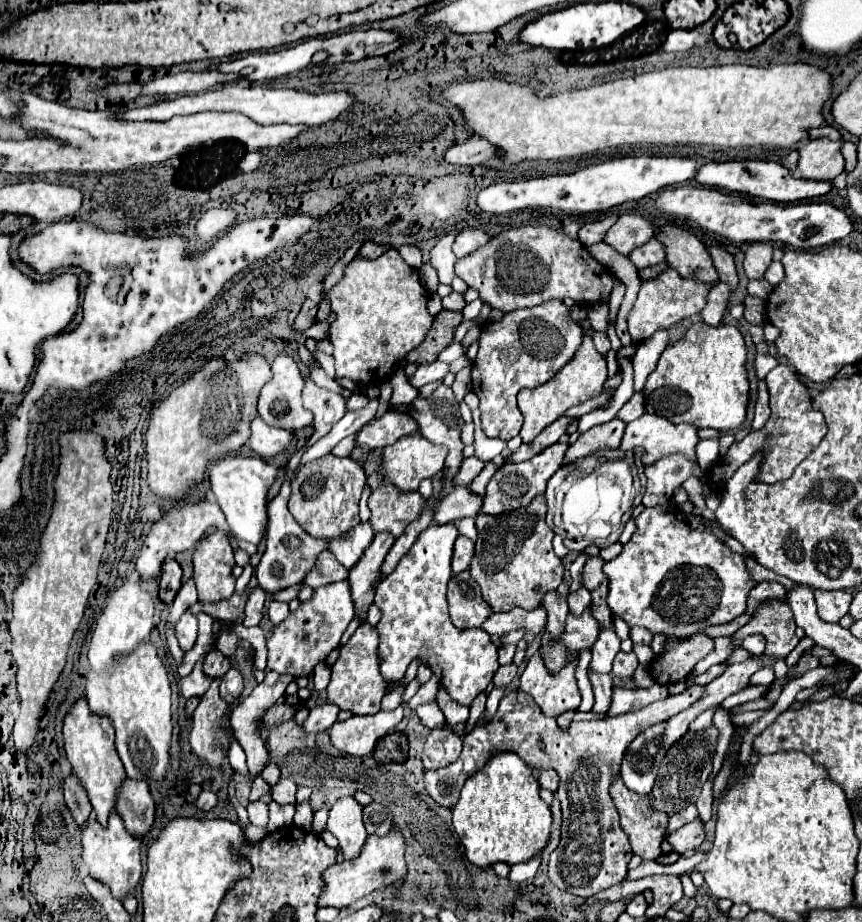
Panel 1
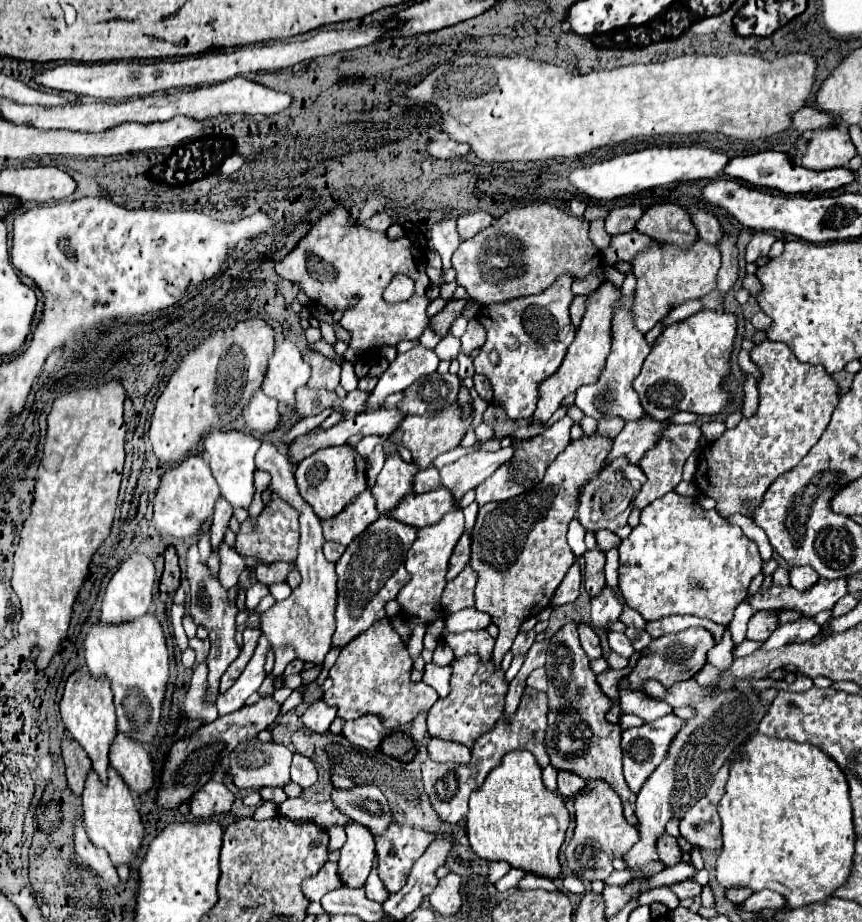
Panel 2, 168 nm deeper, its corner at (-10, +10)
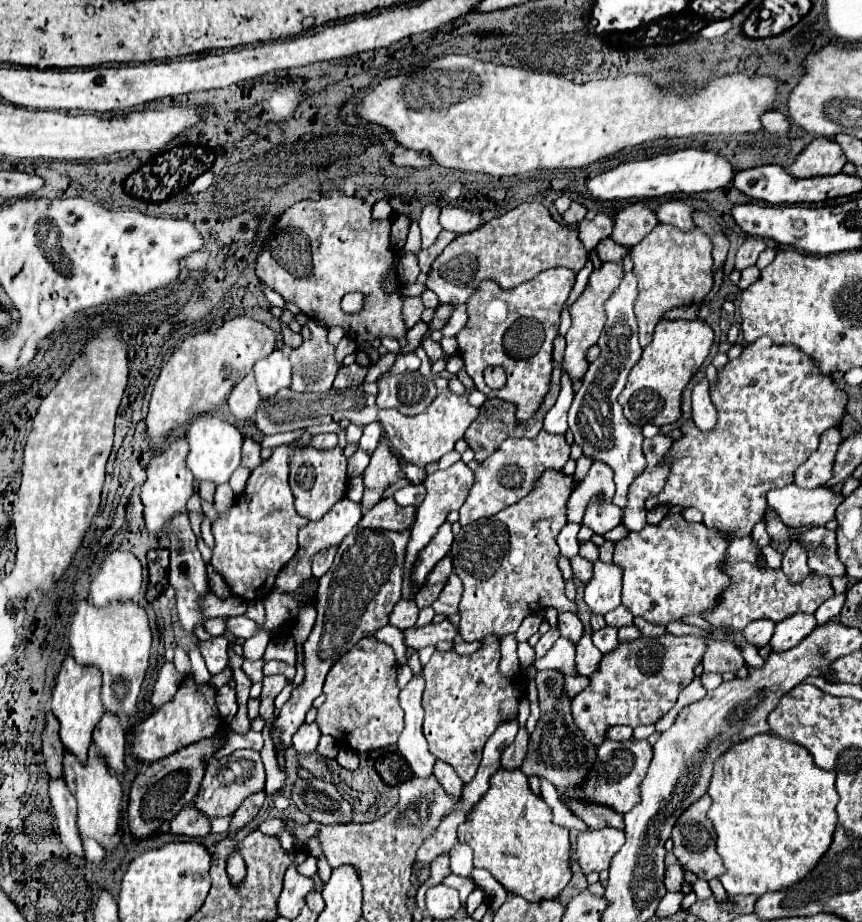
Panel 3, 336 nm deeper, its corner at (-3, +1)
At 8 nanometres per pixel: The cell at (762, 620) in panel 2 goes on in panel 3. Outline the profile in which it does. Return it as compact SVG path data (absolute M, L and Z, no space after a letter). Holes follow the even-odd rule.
M759 619L759 621L753 621L749 623L743 633L745 633L745 639L757 647L763 647L771 641L771 635L773 635L773 629L775 629L775 623L769 621L769 619Z

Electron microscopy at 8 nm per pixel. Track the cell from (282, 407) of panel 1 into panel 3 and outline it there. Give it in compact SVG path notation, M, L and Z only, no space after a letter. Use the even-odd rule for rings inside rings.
M275 349L271 355L259 359L253 367L261 397L273 397L279 389L291 385L291 363L285 351Z

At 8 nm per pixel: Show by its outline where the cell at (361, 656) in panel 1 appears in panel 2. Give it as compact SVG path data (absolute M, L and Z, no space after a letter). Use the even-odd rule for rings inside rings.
M390 618L376 620L362 636L356 636L346 648L342 648L336 664L330 668L334 686L324 692L322 700L338 708L338 716L344 720L356 720L364 714L378 714L384 720L384 728L392 730L400 724L412 722L418 712L428 712L440 698L434 688L424 682L412 684L410 680L412 660L406 644L394 632Z

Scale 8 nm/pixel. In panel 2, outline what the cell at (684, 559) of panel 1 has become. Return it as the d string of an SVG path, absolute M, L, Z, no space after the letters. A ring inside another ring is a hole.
M668 492L648 504L640 514L640 524L620 544L620 590L626 604L648 622L672 614L690 614L728 624L736 606L744 600L750 582L762 570L762 558L754 540L746 538L738 526L730 526L716 510L704 510L694 498Z

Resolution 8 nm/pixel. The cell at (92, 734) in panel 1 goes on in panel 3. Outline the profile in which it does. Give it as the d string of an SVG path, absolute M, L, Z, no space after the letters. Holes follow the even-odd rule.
M71 655L65 657L65 661L61 663L59 675L57 675L57 683L51 691L51 711L55 713L55 717L61 723L59 729L59 737L63 741L63 745L73 751L75 757L79 757L79 761L87 759L87 749L91 745L91 735L95 725L99 723L101 715L103 715L103 705L101 705L101 677L99 677L99 669L95 669L93 665L85 667L75 663L75 659Z

